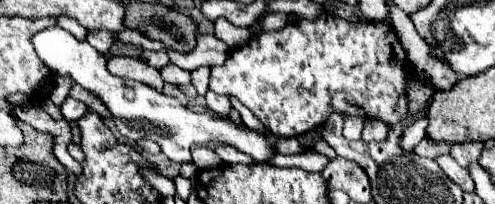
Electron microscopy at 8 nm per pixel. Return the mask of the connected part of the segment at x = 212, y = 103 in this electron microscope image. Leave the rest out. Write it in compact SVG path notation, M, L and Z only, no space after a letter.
M207 93L205 95L205 99L207 99L207 107L209 109L215 109L215 111L219 111L219 115L223 115L223 117L229 117L229 111L231 111L231 101L227 99L227 97L215 97L213 93Z

